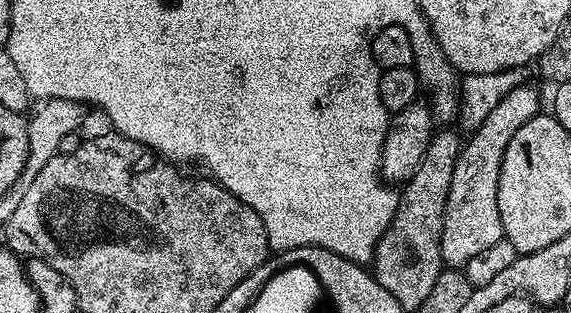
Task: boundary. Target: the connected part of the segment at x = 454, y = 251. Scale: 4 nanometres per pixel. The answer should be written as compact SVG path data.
M528 86L511 87L498 105L490 109L490 117L486 117L486 121L482 121L482 125L463 140L454 165L454 177L450 177L450 193L446 197L446 213L442 221L440 257L449 268L463 269L477 253L483 253L504 238L502 217L498 213L498 177L502 157L506 157L510 137L542 111L539 93Z

